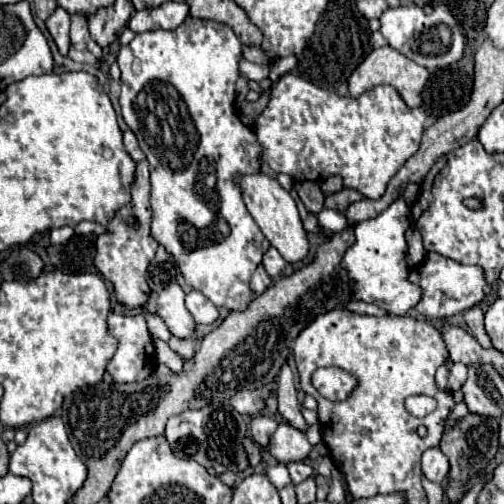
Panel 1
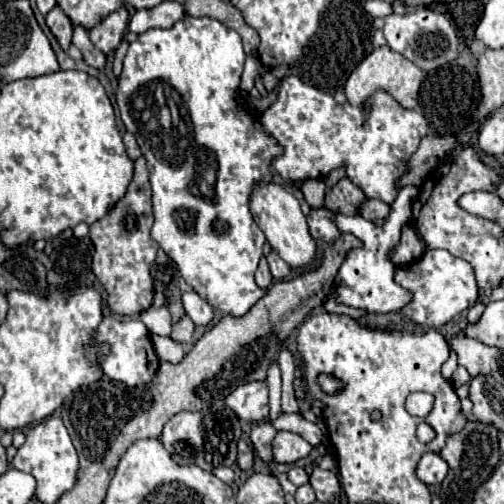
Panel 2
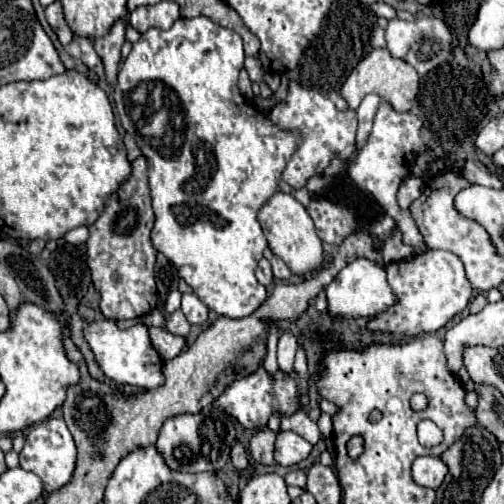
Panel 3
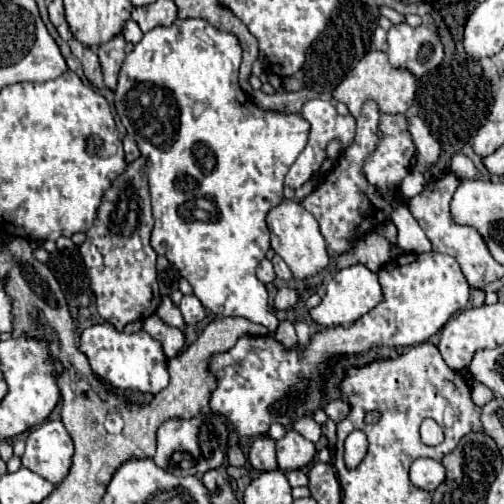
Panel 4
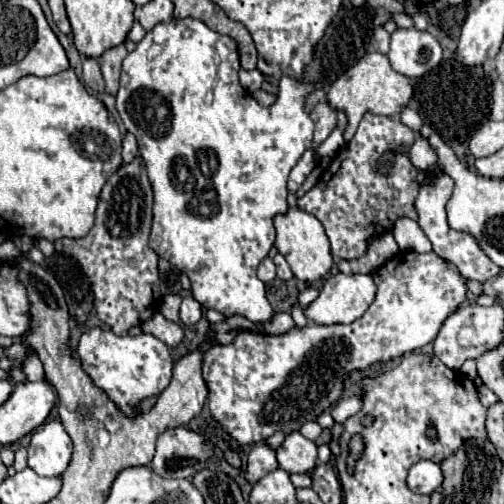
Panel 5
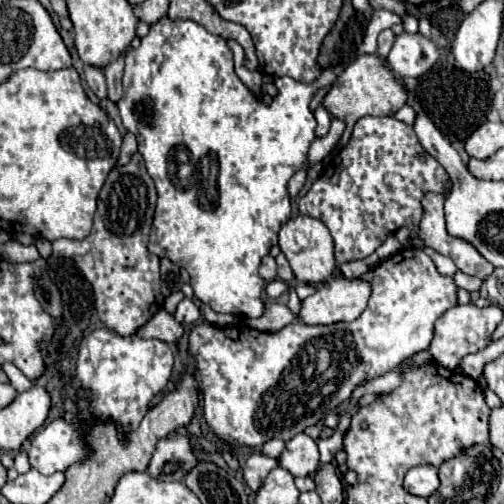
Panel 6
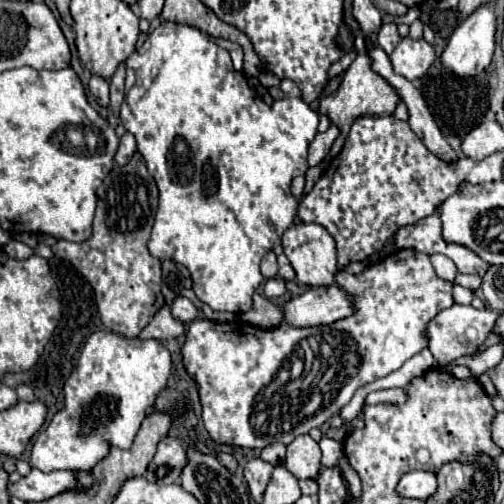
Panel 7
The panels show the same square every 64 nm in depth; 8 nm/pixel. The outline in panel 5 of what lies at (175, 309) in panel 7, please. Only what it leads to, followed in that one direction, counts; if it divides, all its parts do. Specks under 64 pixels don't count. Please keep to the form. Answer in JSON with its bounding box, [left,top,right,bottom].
[180,298,202,324]

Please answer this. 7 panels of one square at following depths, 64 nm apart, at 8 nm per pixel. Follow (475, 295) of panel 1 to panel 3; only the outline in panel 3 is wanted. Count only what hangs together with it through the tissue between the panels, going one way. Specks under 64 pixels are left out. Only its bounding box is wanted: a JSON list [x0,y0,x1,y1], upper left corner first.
[366,250,474,338]

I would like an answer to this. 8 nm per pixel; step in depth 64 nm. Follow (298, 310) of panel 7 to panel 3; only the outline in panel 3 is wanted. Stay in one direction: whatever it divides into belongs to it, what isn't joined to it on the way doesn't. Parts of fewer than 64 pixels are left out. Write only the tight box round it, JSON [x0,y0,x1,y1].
[326,258,396,320]

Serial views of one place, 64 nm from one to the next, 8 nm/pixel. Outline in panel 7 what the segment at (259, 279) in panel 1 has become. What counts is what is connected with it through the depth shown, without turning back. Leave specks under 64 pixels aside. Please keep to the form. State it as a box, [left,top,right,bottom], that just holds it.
[262,252,278,280]

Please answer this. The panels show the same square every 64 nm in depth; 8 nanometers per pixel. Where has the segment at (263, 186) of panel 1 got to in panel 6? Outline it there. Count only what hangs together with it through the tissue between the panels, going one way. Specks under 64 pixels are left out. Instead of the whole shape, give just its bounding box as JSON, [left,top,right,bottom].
[278,216,336,284]

